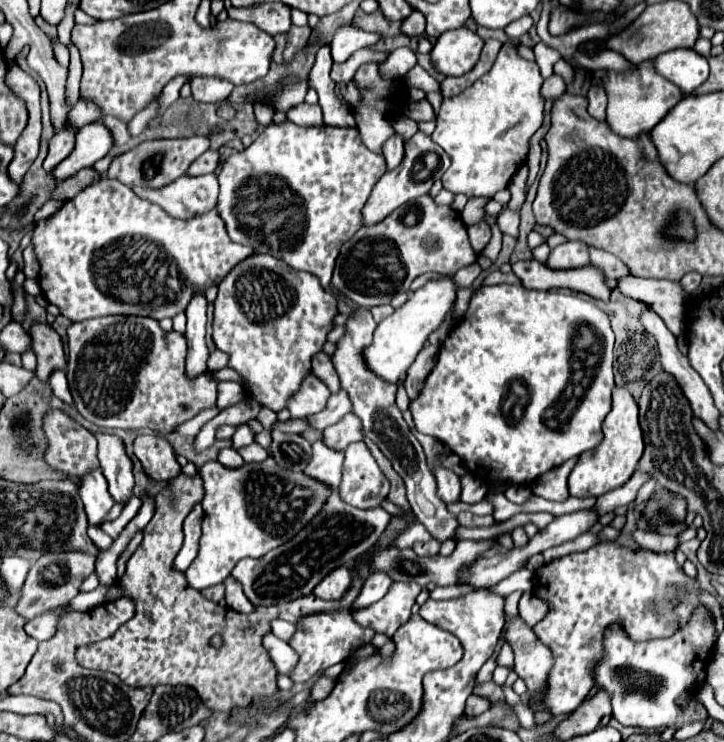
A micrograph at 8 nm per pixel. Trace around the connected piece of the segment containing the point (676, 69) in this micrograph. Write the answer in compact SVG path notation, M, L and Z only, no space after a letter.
M672 50L654 58L656 70L682 88L686 94L692 94L708 78L708 58L700 56L694 50Z

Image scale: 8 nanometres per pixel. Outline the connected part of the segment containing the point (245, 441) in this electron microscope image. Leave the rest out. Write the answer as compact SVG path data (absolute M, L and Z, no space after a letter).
M246 424L238 426L238 428L236 428L236 434L232 436L232 448L234 448L234 450L240 450L242 446L248 446L248 444L252 444L252 442L254 442L254 434L252 434L250 426L246 426Z

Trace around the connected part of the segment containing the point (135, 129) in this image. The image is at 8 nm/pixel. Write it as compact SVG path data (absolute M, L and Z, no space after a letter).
M159 98L153 101L149 106L140 111L128 123L128 130L132 136L137 136L144 132L148 123L156 116L159 108Z

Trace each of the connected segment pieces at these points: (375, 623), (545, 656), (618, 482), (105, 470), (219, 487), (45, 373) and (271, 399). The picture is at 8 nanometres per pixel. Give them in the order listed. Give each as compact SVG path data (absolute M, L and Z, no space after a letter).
M394 582L382 602L376 602L366 610L352 612L354 620L366 628L372 628L374 632L392 637L402 624L408 622L410 608L420 590L422 586L414 586L414 582Z
M504 614L504 642L512 646L512 652L514 652L514 658L516 658L514 672L518 674L518 678L522 678L526 682L526 688L528 688L526 696L528 696L528 706L530 706L530 710L534 714L534 722L538 726L544 726L546 722L550 722L554 718L550 714L550 710L544 706L544 694L548 690L548 672L550 672L552 662L554 662L552 660L552 652L550 652L548 646L544 646L538 640L538 636L532 632L532 628L520 616L508 618Z
M616 386L612 390L612 410L602 424L602 432L604 432L602 444L598 444L594 450L582 452L578 456L578 462L568 478L570 496L578 496L578 498L596 496L598 498L598 496L626 484L630 480L630 476L634 474L636 464L644 450L644 438L642 438L642 430L638 424L638 404L626 388Z
M96 434L96 438L98 438L98 460L102 474L108 480L108 490L114 502L128 504L134 488L132 460L126 456L124 444L118 436Z
M272 458L260 464L244 464L238 470L226 470L220 462L206 462L198 474L206 486L200 552L184 572L186 582L196 590L222 584L238 560L260 558L288 542L318 514L330 494L326 486L310 482L302 472L290 474L288 470L278 470Z
M34 324L32 326L32 346L34 346L34 354L38 358L36 378L40 382L48 384L52 372L66 368L62 340L50 324Z
M254 254L218 286L212 340L228 354L228 368L240 374L246 394L260 406L280 412L312 372L312 356L322 352L336 314L336 296L324 290L318 278L292 270L274 256Z

